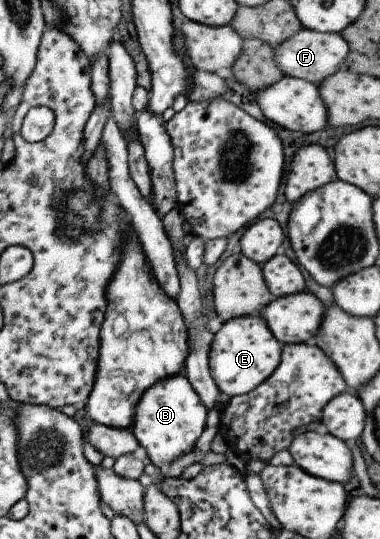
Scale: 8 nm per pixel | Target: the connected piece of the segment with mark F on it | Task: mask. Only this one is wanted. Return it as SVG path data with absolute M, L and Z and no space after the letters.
M305 27L275 48L277 64L281 66L286 76L302 78L304 81L313 82L314 85L318 85L326 76L332 76L342 68L344 59L348 57L350 51L350 45L340 33L317 32Z

